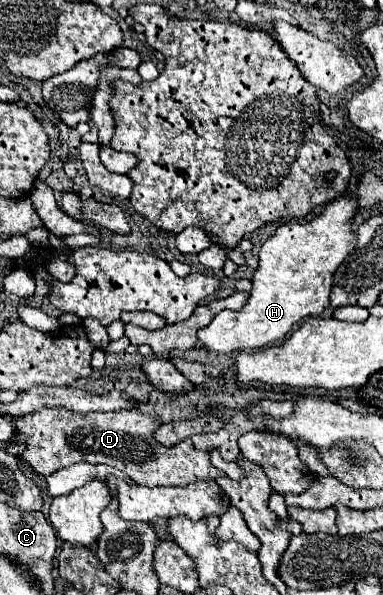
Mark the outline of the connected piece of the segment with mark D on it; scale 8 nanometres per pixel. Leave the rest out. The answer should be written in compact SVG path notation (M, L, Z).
M64 407L44 409L16 419L16 443L26 443L22 459L34 467L36 473L48 477L54 471L74 463L102 463L124 471L130 479L160 483L160 485L190 485L196 479L224 477L210 461L208 451L194 449L186 439L174 447L164 447L154 439L158 423L140 409L120 409L112 413L74 413Z

